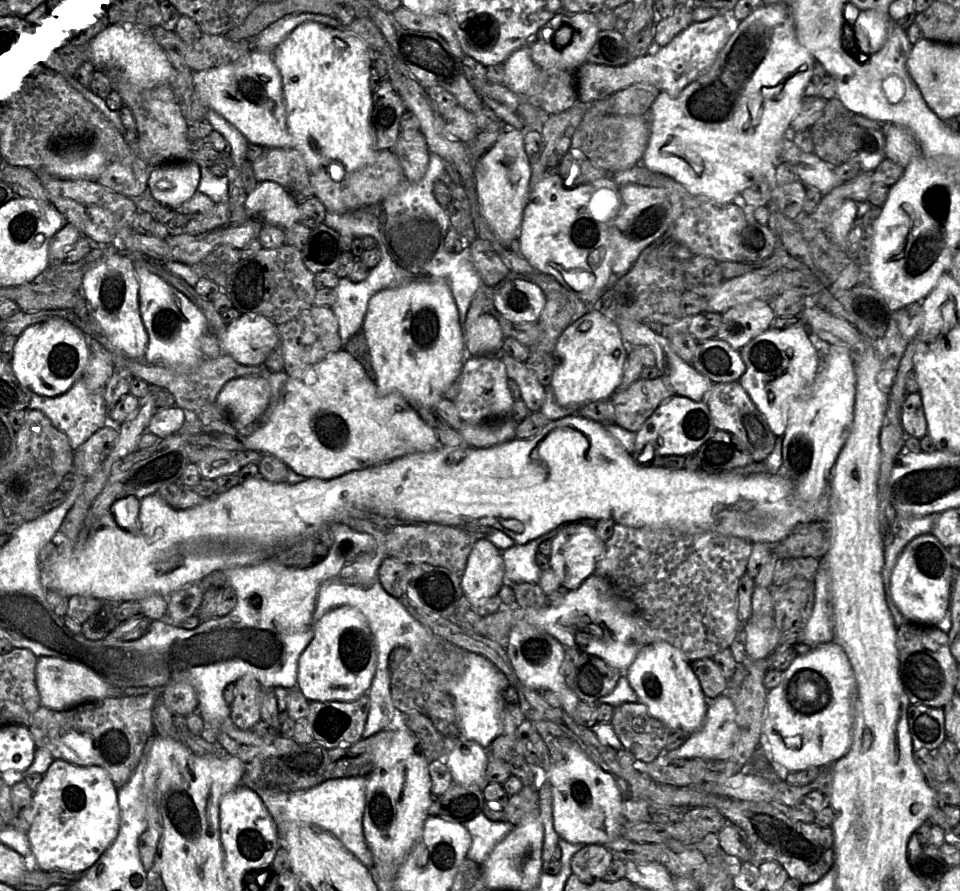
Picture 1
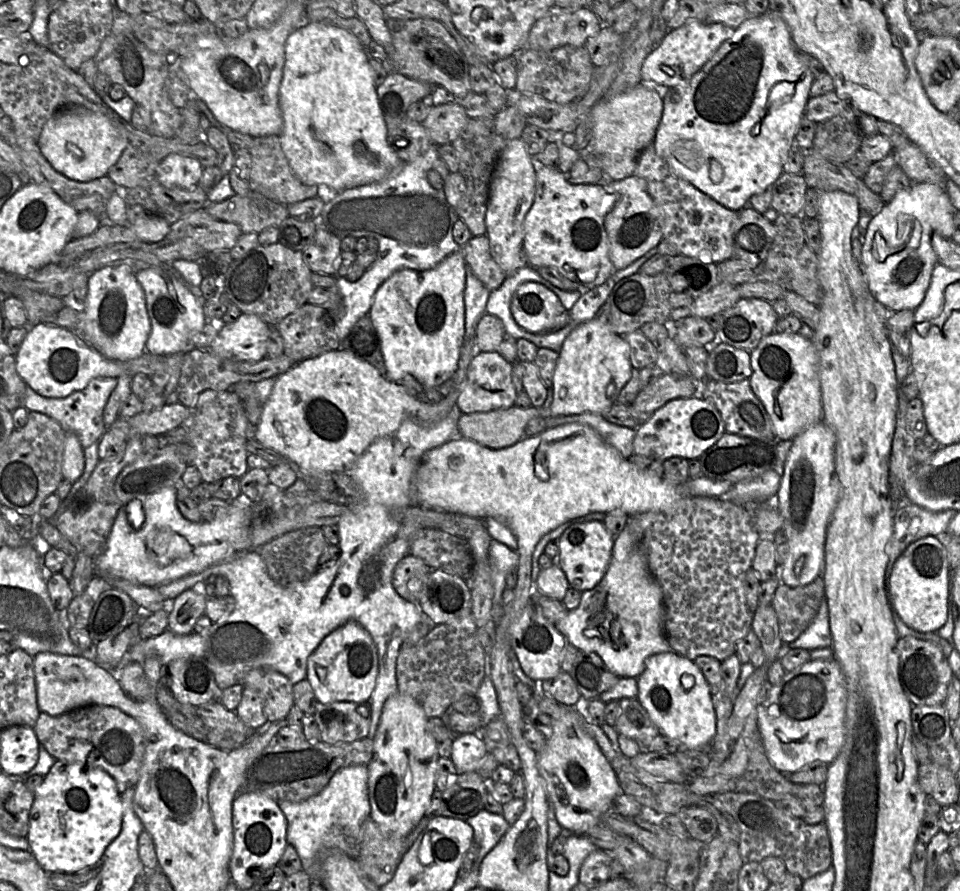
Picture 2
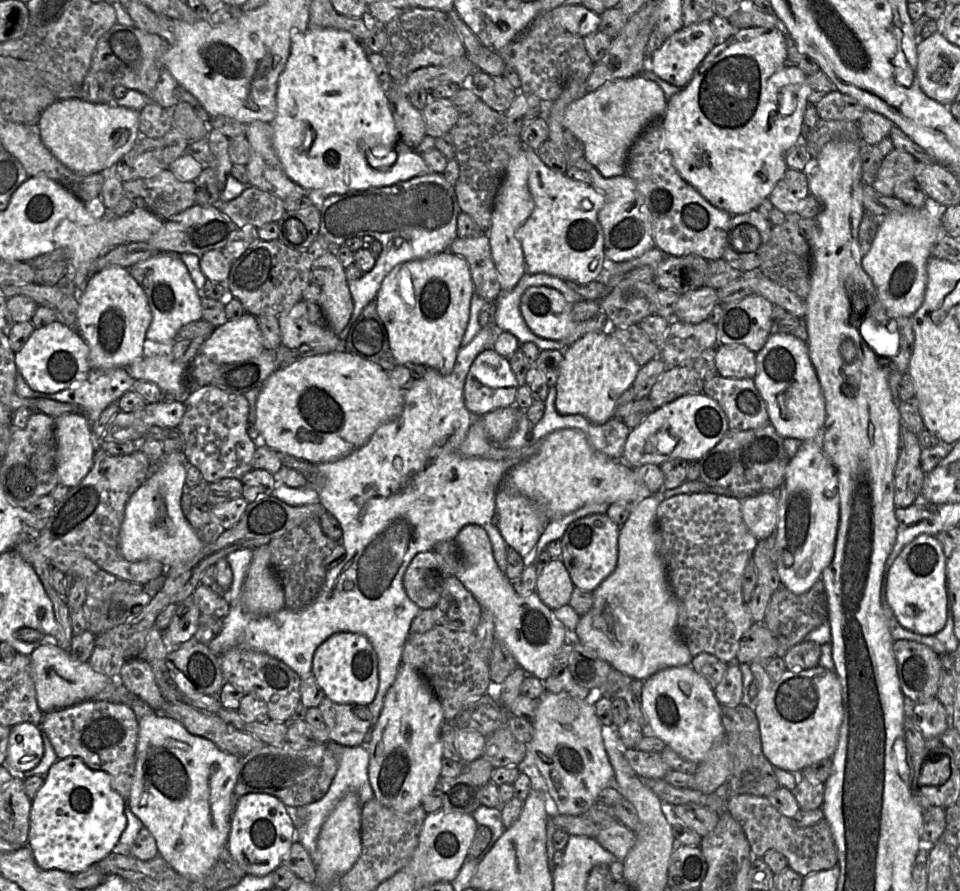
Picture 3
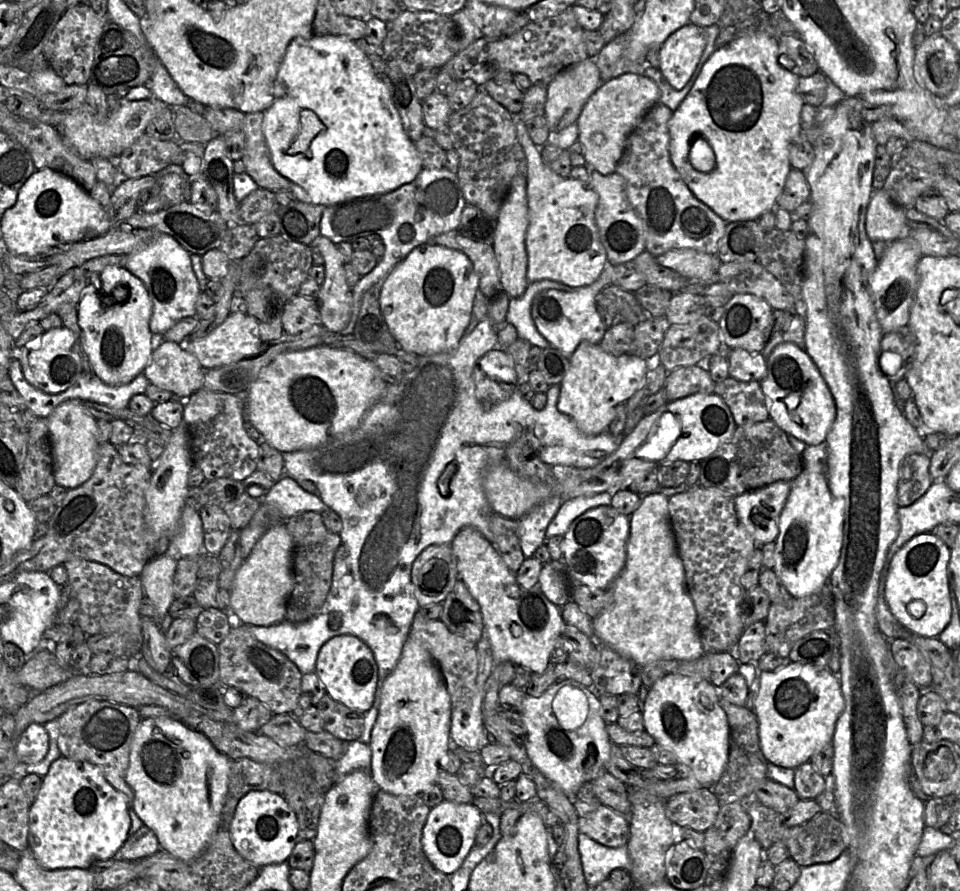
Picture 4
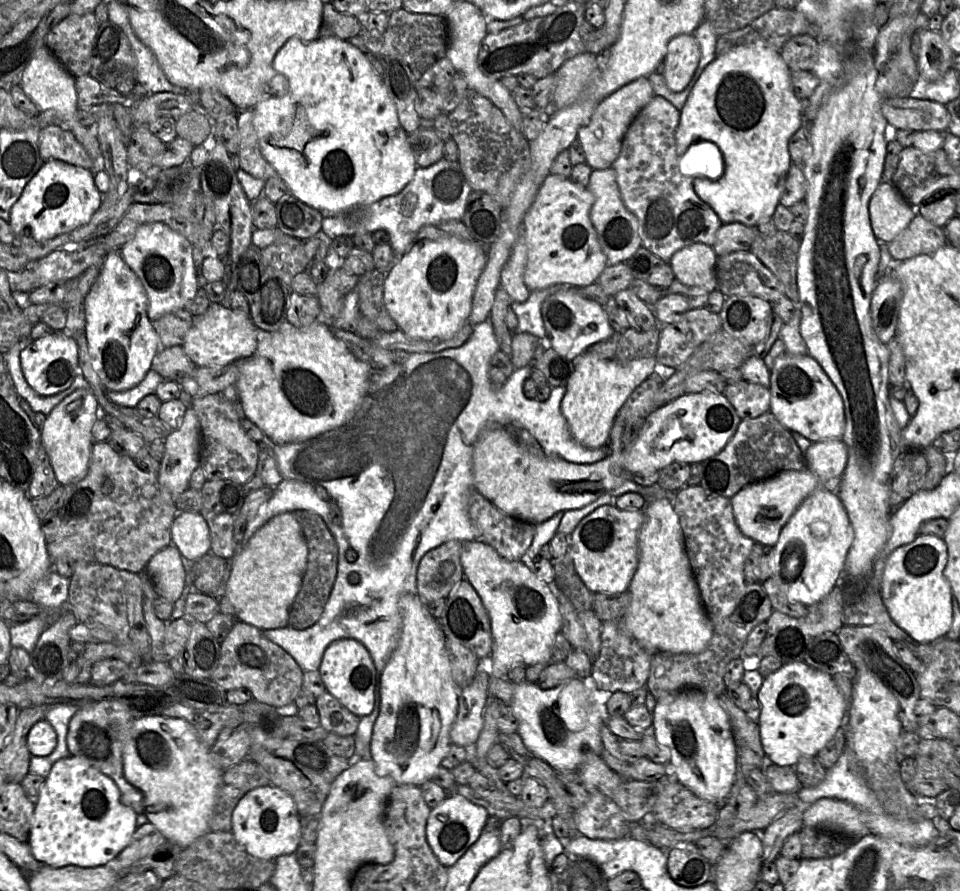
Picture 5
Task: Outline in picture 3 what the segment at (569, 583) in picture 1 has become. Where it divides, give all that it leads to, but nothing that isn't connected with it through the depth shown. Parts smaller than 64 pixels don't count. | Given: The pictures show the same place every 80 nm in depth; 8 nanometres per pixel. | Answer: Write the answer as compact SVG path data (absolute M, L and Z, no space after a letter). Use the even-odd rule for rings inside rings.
M607 514L589 515L567 527L561 538L562 554L559 559L564 563L575 587L593 592L615 570L619 533L620 526Z

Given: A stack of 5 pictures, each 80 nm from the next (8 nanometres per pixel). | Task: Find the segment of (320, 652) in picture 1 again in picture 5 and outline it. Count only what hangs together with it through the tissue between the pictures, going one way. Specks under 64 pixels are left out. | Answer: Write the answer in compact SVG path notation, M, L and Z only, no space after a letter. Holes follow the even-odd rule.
M353 639L333 641L325 650L318 669L326 691L360 718L371 714L376 689L376 669L367 648Z

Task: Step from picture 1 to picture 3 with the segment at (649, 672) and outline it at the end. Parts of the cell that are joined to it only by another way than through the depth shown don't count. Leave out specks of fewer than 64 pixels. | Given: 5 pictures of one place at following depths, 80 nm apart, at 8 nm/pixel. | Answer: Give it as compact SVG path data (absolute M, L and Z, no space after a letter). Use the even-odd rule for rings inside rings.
M691 665L668 667L644 680L640 702L647 722L643 735L657 736L690 761L701 763L714 746L725 740L722 706L709 682ZM681 682L689 684L689 692L681 689Z

